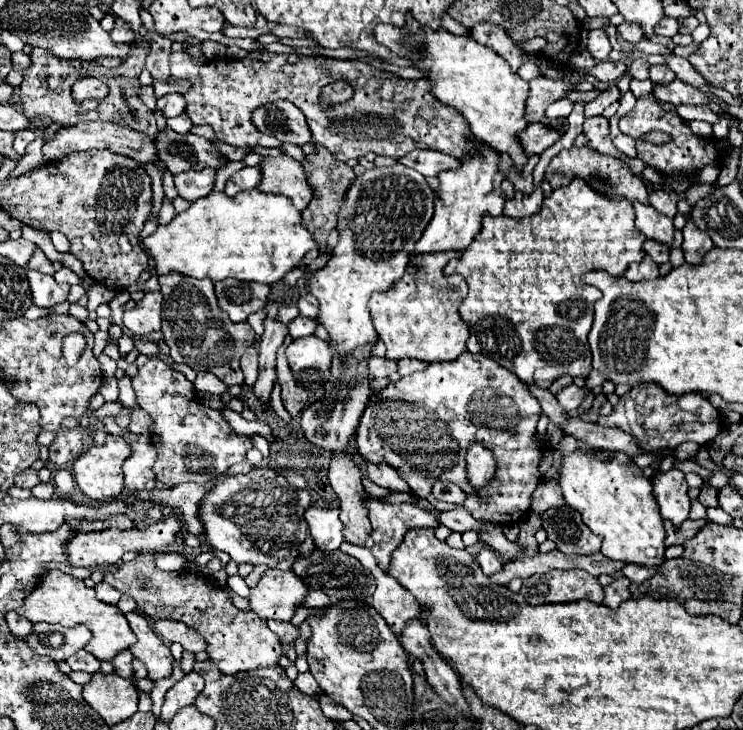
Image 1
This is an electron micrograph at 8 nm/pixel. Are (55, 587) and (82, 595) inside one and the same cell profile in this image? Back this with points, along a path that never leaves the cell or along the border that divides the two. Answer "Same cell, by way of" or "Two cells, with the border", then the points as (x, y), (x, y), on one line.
Same cell, by way of (69, 587)

